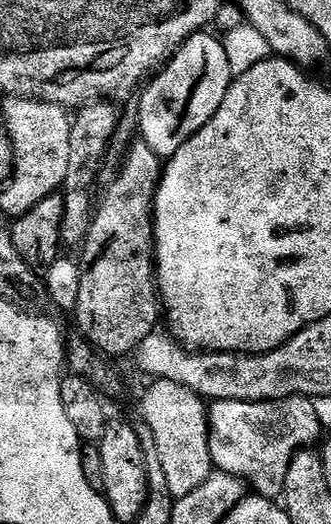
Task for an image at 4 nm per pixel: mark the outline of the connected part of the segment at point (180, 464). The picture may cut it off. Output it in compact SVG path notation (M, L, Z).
M156 379L151 384L140 401L140 409L144 412L141 413L142 419L154 431L155 446L158 447L170 495L175 498L190 495L190 491L214 471L208 438L208 405L205 398L182 383Z

